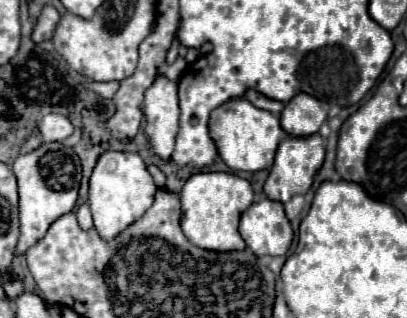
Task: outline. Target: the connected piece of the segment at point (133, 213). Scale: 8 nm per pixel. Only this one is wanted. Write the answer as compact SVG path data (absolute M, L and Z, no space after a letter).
M106 151L100 155L92 177L90 177L90 211L94 219L94 229L102 239L118 237L128 225L138 221L154 203L158 187L154 185L146 165L138 153L120 153L120 151Z

